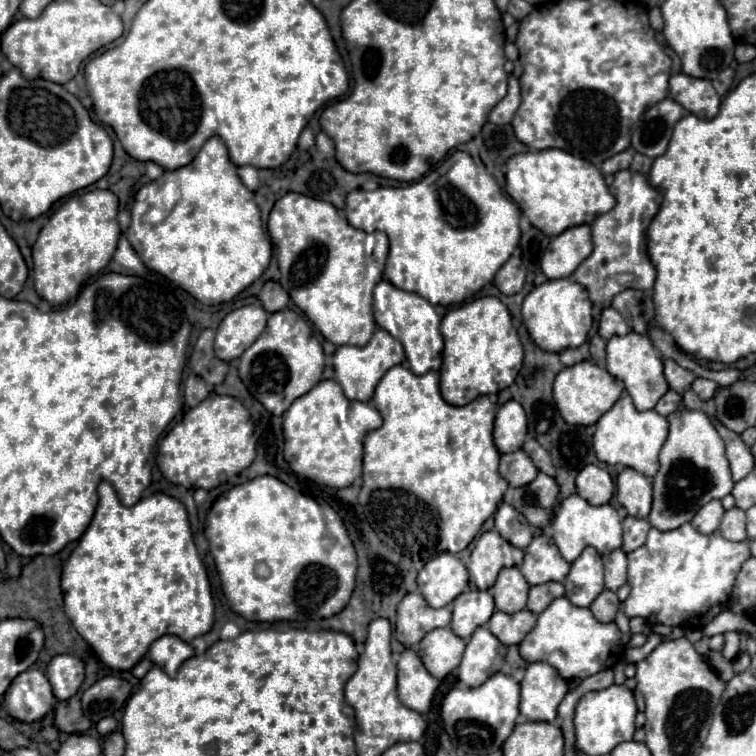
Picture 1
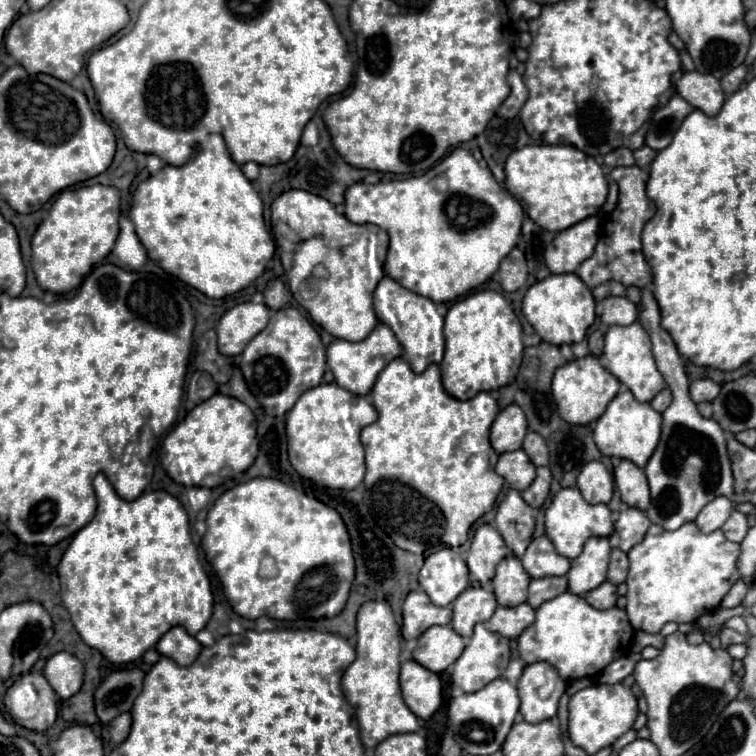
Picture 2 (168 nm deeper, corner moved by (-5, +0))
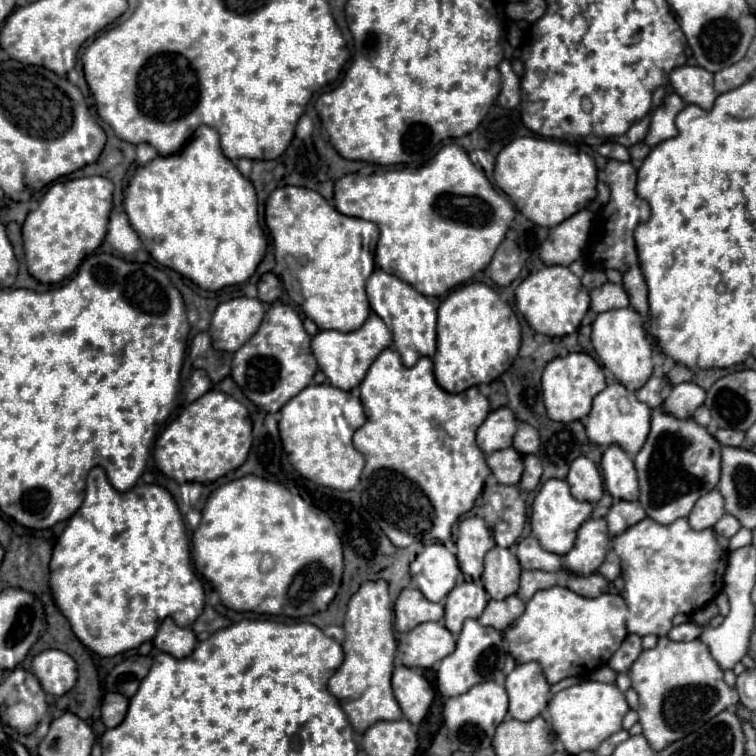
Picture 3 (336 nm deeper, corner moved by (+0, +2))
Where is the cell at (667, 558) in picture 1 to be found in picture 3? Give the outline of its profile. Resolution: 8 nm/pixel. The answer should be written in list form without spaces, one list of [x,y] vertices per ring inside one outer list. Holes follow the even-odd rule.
[[[644,518],[636,526],[612,540],[614,552],[622,560],[624,590],[620,596],[628,604],[628,632],[638,636],[666,636],[672,628],[676,614],[692,614],[724,586],[724,570],[728,562],[728,550],[724,550],[714,530],[692,530],[686,518],[678,518],[668,526]]]

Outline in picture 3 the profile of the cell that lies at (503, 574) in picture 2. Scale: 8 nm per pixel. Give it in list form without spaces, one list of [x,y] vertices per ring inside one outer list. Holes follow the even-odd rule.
[[[492,548],[484,560],[484,588],[490,598],[504,600],[516,594],[520,586],[520,564],[518,558],[506,548]]]

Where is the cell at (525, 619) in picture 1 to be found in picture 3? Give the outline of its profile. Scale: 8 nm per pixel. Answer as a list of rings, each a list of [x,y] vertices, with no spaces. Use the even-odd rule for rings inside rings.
[[[518,596],[506,600],[490,600],[478,622],[482,626],[506,630],[516,618],[520,618],[520,614],[524,614],[524,602]]]

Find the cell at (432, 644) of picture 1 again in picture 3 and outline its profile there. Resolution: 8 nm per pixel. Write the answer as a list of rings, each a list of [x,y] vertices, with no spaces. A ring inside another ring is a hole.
[[[424,622],[402,634],[398,640],[398,652],[406,666],[432,668],[444,660],[456,648],[456,638],[442,622]]]

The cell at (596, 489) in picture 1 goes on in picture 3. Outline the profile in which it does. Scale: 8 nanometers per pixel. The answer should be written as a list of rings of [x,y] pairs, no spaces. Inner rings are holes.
[[[580,456],[580,458],[576,458],[576,462],[572,462],[566,482],[572,488],[572,496],[580,502],[592,502],[594,504],[604,494],[602,476],[600,476],[596,464],[586,456]]]

